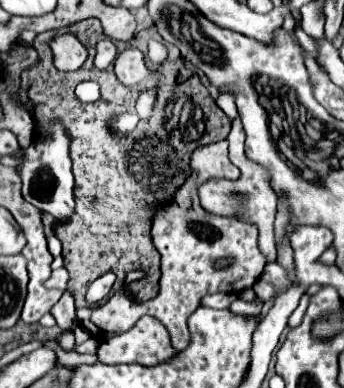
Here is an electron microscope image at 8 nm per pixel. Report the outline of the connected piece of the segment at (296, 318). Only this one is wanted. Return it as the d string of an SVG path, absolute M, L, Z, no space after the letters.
M305 293L301 298L298 307L294 310L294 312L288 319L289 328L295 328L300 325L303 316L305 314L305 311L309 305L309 300L310 300L310 295Z

